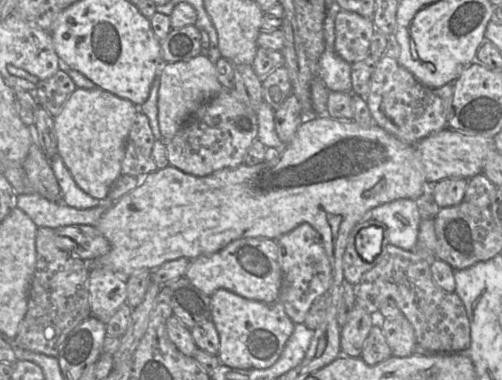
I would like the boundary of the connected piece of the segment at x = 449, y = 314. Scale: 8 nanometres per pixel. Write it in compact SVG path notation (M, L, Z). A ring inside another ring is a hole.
M387 244L380 260L356 286L356 302L369 314L375 314L385 300L393 300L413 326L416 342L422 347L440 354L466 352L470 345L470 323L465 307L455 292L446 292L435 284L430 264L426 254Z

